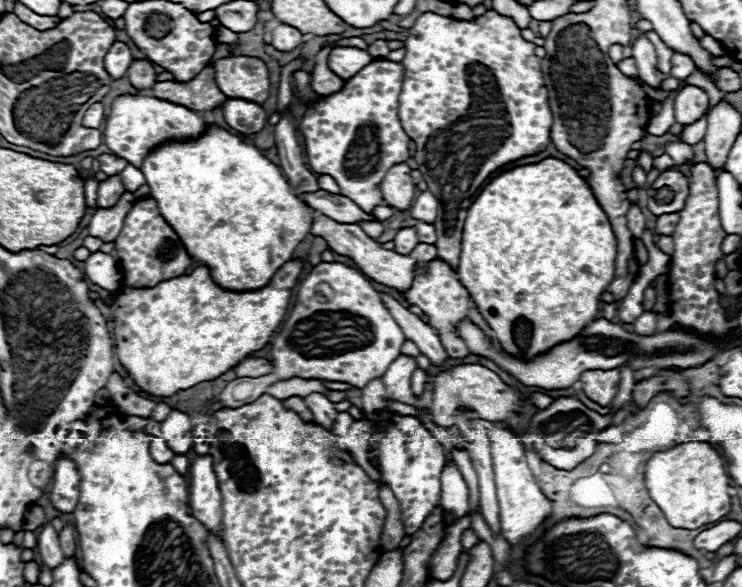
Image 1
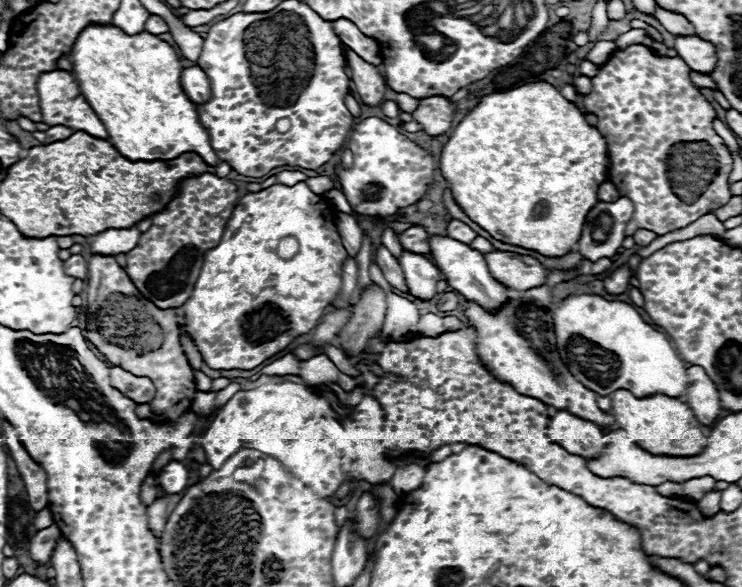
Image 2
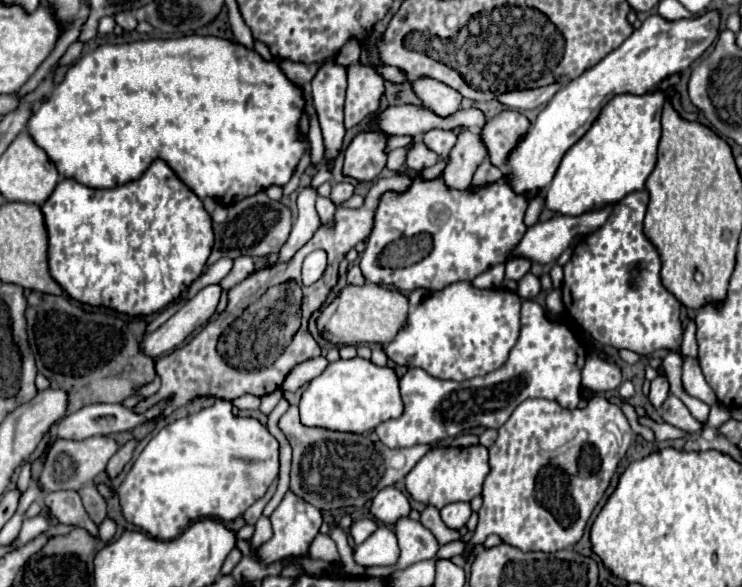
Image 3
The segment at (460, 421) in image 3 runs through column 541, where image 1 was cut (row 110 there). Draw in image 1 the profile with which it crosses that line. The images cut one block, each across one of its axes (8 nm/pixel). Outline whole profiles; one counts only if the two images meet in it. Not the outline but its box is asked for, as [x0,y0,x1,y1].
[300,59,410,212]

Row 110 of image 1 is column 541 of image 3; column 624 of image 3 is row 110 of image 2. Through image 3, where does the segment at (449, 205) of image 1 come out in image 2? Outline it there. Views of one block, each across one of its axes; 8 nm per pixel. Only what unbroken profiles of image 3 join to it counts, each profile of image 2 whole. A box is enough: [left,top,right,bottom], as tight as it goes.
[412,96,456,136]

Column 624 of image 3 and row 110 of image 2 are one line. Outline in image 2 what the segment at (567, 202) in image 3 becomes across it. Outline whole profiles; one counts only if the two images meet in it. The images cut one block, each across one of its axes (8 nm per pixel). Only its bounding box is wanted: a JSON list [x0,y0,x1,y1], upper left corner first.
[70,24,220,166]

